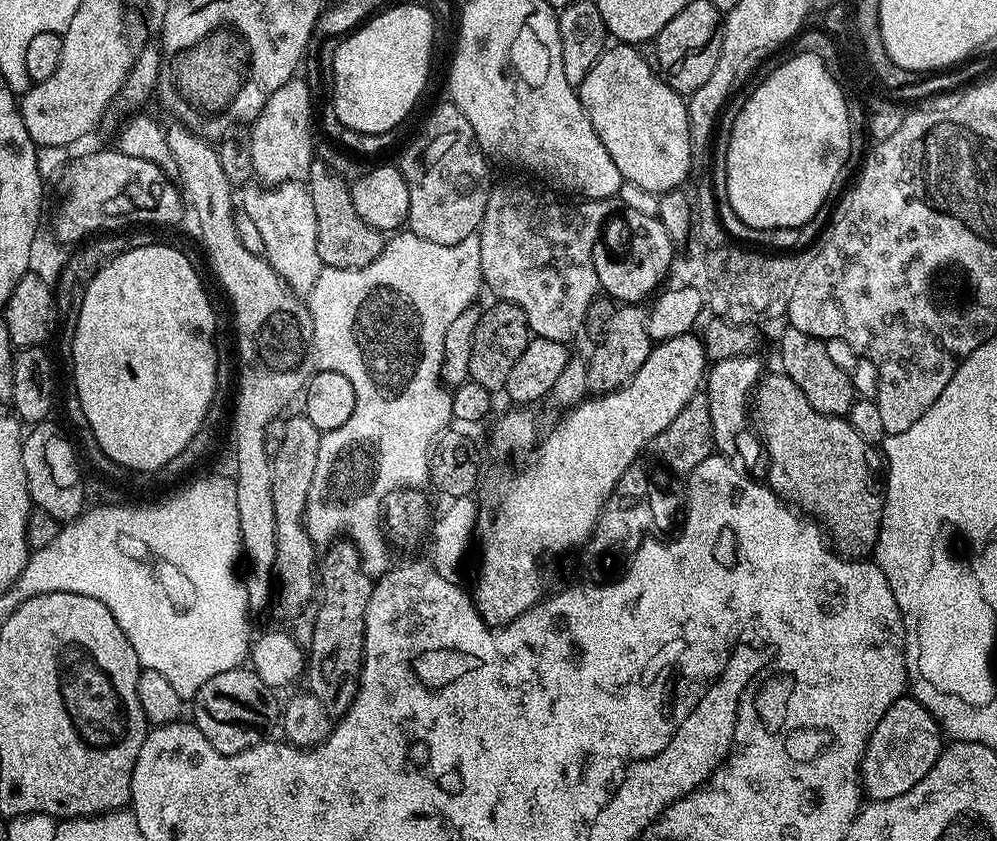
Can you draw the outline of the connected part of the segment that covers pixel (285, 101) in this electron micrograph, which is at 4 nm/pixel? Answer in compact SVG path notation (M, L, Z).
M304 78L286 81L262 106L250 131L250 158L255 179L264 186L285 184L291 180L303 181L310 166L314 163L312 151L312 96L313 89L308 87Z

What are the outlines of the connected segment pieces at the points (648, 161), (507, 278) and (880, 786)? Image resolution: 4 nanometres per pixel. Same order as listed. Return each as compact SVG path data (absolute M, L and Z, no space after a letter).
M619 42L605 48L580 83L578 95L625 181L644 192L659 194L681 187L689 179L693 143L688 105L640 52L639 47Z
M500 184L491 189L486 202L486 214L480 223L480 253L482 254L483 287L496 295L497 301L513 304L522 310L533 337L541 336L568 344L583 329L586 310L601 295L598 270L594 270L594 250L601 243L601 232L608 217L613 215L612 200L575 201L563 204L551 200L524 184Z
M911 694L899 696L892 703L890 710L882 714L874 734L870 734L870 742L864 751L864 760L860 764L860 782L862 792L869 801L898 798L898 794L906 794L938 762L940 753L946 747L946 736L940 724Z

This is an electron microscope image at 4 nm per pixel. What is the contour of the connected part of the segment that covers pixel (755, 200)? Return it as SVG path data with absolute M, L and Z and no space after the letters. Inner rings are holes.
M798 53L789 55L789 57L785 64L777 63L775 70L766 79L759 81L755 85L756 89L748 92L746 106L742 106L742 110L736 116L736 121L733 122L731 128L727 129L730 134L730 142L726 150L726 198L730 202L730 206L734 206L734 214L738 214L738 218L742 218L742 222L746 222L746 226L754 226L754 230L797 228L810 222L810 218L814 218L814 214L825 211L824 203L827 202L828 195L831 194L832 187L835 186L836 179L839 178L840 171L844 168L844 163L852 156L852 131L850 122L847 121L846 98L838 82L831 76L822 58L816 57L814 53Z

